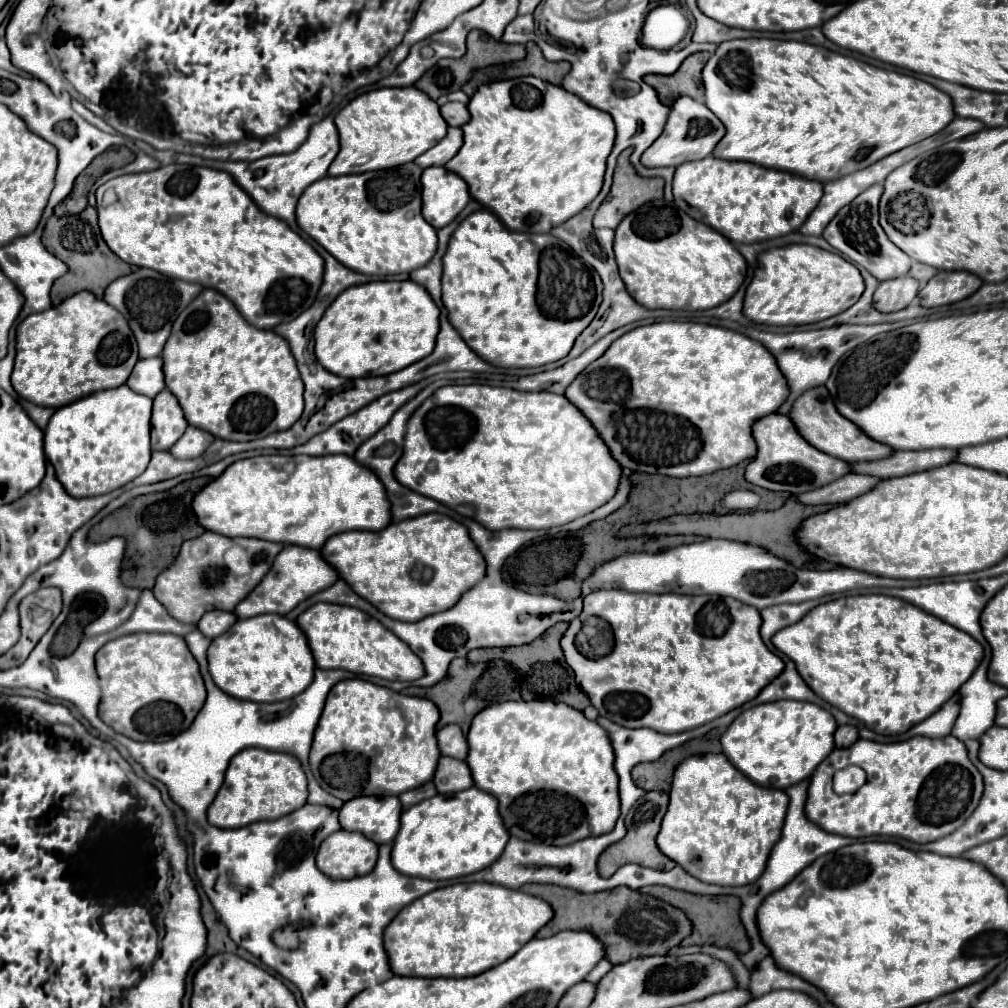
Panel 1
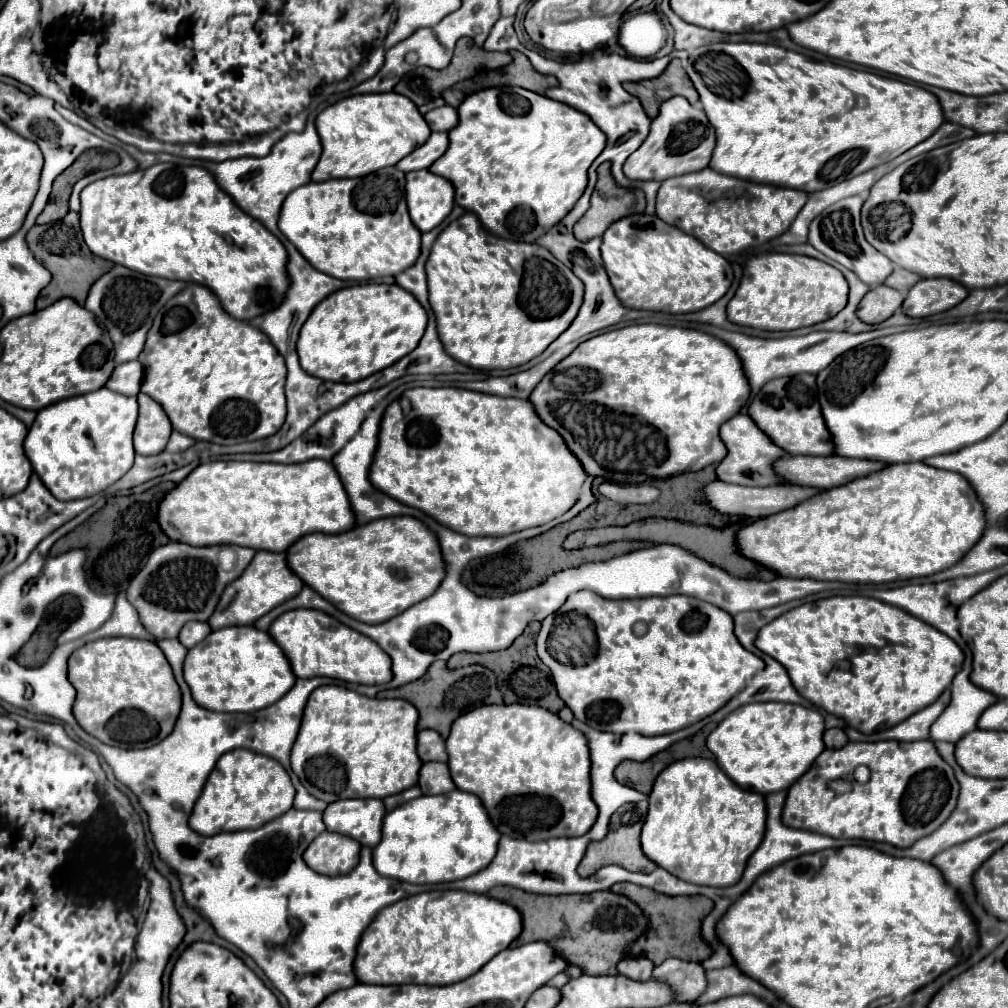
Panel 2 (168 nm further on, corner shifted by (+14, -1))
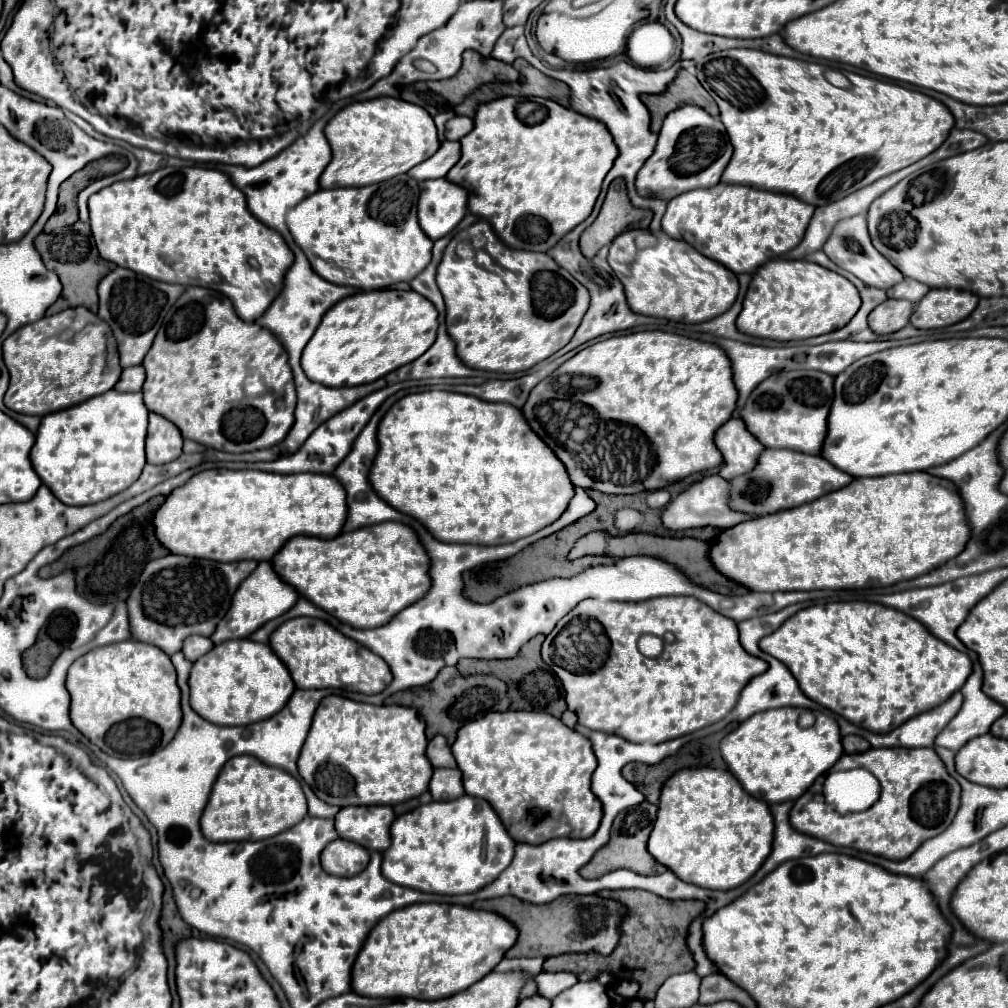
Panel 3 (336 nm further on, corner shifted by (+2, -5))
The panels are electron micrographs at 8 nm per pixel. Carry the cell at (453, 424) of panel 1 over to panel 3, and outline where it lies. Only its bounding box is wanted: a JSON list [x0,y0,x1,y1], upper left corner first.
[368,391,574,545]

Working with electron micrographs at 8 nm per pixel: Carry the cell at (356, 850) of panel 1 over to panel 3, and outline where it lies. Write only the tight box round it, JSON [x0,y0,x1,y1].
[320,839,370,877]

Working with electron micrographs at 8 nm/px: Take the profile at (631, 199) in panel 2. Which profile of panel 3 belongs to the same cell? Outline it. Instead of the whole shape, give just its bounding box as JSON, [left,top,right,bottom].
[580,179,652,259]

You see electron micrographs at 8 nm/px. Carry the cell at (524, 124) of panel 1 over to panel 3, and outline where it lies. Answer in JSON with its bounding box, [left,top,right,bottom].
[446,97,618,251]

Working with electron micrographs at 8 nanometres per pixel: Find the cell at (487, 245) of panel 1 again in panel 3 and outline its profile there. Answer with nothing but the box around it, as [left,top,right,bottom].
[436,221,590,373]

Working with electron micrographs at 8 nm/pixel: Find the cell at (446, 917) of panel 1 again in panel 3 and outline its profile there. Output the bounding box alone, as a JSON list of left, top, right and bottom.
[352,903,516,999]

